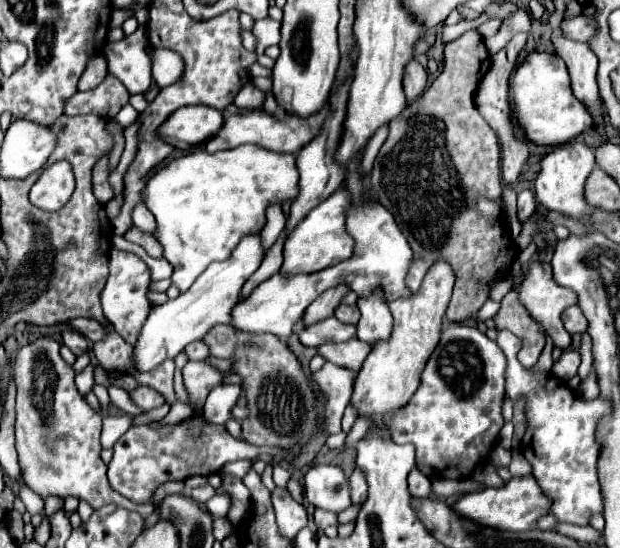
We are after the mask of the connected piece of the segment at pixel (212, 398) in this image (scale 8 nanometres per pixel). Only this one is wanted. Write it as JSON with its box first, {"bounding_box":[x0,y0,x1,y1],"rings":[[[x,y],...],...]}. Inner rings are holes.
{"bounding_box":[205,383,241,423],"rings":[[[233,383],[215,387],[205,401],[207,419],[211,419],[211,423],[225,423],[227,419],[231,419],[231,409],[235,405],[235,399],[239,399],[239,393],[241,387]]]}

